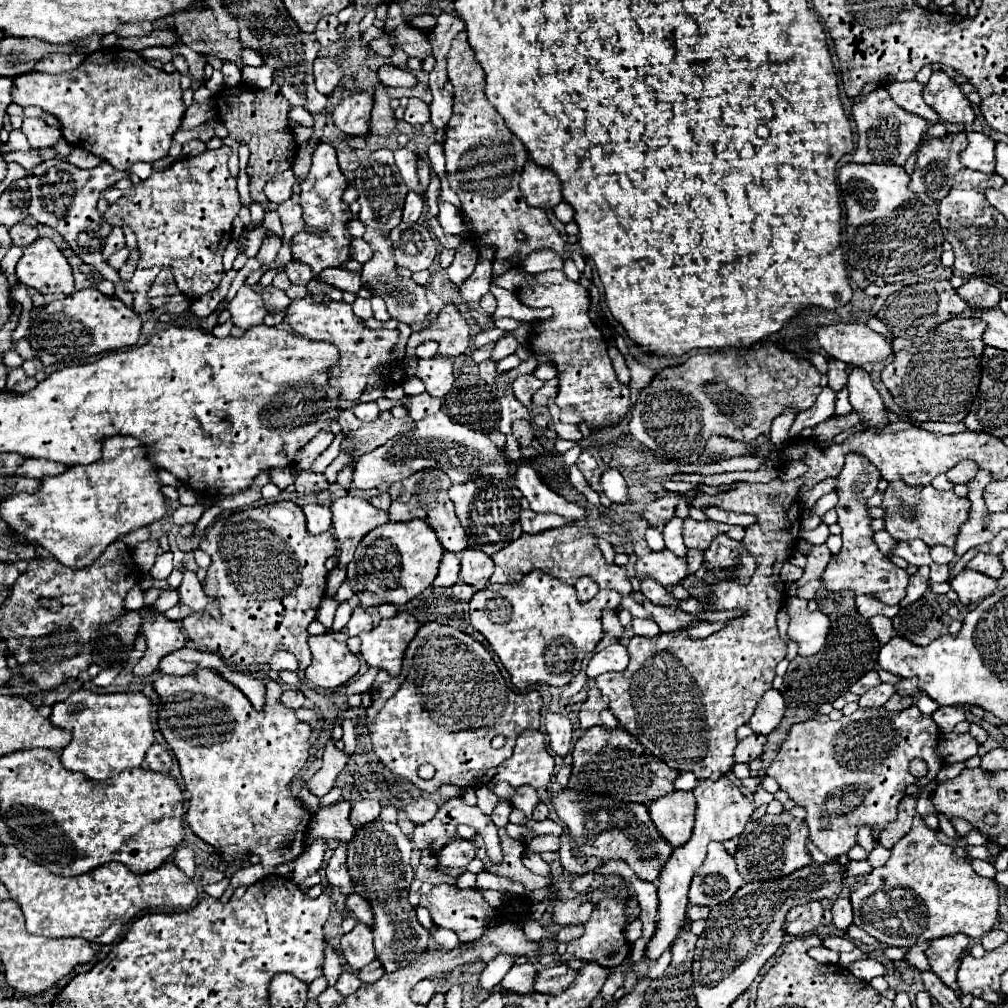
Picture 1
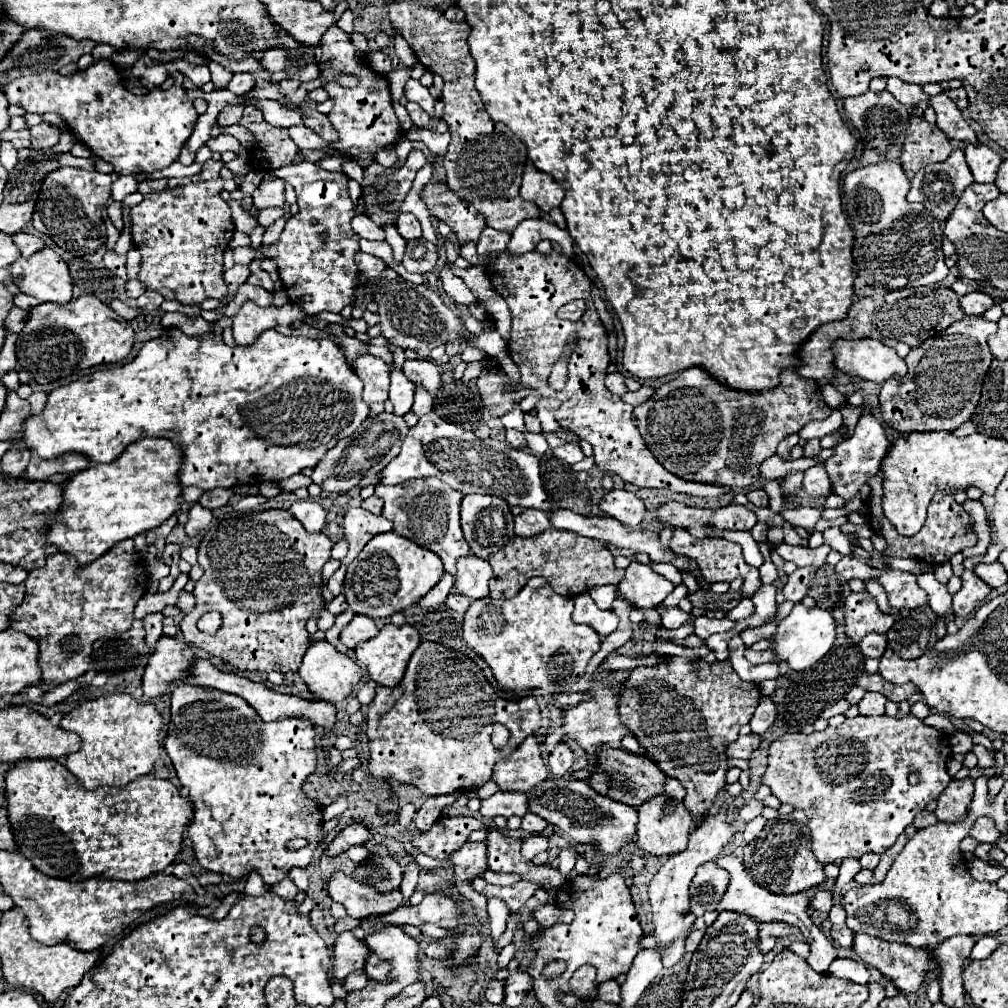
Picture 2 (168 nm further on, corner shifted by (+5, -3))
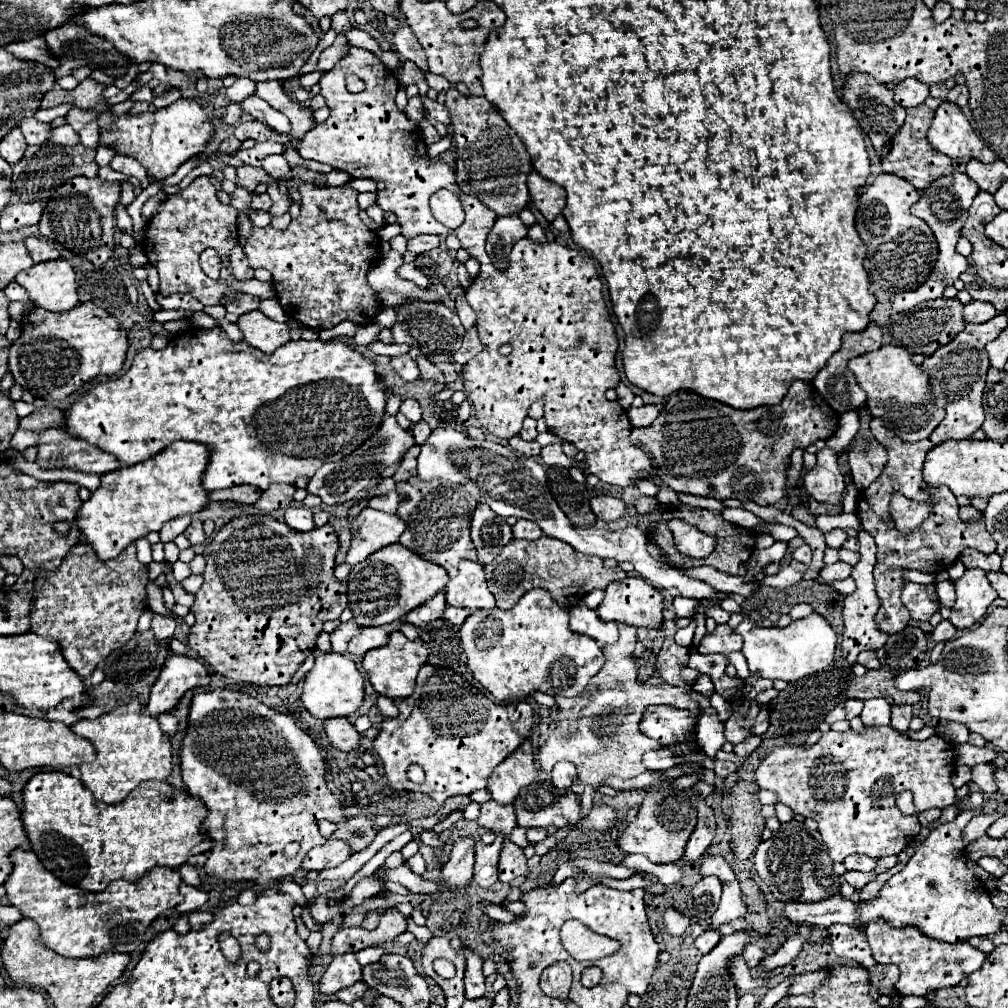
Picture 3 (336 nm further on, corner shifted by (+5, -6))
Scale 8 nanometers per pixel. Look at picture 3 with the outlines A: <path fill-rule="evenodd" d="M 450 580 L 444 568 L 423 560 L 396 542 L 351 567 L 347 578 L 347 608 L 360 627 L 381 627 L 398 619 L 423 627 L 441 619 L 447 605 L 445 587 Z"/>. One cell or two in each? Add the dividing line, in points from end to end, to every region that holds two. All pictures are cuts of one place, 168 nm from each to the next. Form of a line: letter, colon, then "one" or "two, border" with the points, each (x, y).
A: two, border (444, 589), (414, 607), (403, 619)

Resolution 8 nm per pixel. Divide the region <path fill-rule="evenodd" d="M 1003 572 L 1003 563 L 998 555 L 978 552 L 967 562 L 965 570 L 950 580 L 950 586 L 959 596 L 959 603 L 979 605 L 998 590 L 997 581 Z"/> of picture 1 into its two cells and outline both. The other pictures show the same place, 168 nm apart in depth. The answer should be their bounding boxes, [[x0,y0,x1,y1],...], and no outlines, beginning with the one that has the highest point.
[[965,552,1004,579],[950,569,998,605]]

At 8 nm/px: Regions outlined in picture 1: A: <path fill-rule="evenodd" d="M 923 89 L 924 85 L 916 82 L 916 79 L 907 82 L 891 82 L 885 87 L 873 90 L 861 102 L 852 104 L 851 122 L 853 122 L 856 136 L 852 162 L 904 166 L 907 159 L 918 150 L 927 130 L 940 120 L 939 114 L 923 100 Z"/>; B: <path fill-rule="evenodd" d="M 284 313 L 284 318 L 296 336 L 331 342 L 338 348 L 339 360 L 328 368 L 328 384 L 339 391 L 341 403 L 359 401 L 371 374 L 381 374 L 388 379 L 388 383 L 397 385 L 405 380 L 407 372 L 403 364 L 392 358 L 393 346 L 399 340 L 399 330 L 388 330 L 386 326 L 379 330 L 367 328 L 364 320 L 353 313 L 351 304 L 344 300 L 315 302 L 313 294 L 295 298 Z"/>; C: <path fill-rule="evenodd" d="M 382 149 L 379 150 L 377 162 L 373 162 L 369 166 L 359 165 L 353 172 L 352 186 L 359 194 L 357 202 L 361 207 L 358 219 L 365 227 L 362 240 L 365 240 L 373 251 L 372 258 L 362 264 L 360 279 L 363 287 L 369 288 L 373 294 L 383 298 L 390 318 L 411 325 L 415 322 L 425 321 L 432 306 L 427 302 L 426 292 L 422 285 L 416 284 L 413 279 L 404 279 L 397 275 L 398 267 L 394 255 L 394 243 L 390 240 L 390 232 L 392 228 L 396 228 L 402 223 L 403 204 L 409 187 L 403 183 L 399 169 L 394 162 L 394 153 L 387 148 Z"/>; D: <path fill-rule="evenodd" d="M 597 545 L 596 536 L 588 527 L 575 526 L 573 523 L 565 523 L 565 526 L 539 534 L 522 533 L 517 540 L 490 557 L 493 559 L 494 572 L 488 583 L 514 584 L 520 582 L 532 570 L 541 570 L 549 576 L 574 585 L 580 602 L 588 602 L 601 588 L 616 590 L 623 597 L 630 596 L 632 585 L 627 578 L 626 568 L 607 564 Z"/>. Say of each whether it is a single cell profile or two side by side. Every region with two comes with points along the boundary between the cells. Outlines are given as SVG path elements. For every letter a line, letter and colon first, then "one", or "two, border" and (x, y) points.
A: two, border (884, 87), (886, 92), (900, 107), (932, 123)
B: one
C: one
D: two, border (574, 585), (575, 581), (581, 575), (584, 575), (589, 576), (599, 588)

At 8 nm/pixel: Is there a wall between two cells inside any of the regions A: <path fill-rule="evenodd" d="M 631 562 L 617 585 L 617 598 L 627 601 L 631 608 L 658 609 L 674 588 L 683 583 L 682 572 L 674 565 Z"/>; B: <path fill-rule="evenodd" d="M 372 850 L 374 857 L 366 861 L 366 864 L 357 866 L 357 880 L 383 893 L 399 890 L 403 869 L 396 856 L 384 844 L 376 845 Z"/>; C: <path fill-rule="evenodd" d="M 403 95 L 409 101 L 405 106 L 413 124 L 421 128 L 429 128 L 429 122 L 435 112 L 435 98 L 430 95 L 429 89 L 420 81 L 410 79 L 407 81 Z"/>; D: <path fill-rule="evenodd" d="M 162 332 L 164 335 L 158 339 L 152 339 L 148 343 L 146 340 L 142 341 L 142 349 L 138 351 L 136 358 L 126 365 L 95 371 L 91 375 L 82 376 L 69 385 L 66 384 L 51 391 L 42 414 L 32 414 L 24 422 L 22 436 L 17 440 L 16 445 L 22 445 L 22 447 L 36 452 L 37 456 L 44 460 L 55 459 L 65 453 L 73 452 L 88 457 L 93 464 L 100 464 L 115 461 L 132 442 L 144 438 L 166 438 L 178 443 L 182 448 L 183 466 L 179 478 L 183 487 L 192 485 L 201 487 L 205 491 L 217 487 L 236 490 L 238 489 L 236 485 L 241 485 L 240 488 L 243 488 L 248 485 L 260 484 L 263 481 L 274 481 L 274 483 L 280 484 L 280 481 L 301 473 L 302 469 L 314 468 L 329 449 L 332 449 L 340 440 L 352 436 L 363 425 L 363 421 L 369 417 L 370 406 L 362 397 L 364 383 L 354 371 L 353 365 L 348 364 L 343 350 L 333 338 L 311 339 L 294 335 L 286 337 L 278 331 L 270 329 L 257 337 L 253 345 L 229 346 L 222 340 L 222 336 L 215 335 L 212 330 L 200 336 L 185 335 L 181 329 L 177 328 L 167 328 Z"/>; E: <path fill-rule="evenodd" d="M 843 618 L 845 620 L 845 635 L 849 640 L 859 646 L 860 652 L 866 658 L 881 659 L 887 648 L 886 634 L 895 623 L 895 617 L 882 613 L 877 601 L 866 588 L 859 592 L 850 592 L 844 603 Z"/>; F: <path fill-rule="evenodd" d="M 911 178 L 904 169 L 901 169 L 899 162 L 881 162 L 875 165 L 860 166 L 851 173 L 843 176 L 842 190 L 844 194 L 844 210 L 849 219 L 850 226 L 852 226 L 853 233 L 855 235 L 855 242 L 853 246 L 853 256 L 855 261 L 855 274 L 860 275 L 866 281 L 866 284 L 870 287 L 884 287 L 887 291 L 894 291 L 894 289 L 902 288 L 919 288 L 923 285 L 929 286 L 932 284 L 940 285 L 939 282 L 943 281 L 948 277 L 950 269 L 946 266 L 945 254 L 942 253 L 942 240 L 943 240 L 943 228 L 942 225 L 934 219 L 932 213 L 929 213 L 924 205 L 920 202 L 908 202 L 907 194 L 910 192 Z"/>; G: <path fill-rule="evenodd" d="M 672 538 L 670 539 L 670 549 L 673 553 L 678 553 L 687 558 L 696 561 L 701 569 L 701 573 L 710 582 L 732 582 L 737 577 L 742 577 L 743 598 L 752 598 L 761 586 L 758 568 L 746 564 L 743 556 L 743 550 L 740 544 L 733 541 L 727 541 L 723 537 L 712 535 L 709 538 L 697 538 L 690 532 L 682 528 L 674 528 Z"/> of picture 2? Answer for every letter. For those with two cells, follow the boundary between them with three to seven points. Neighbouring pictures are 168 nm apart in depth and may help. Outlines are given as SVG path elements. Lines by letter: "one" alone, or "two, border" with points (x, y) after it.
A: two, border (650, 564), (649, 566), (655, 572), (667, 578), (674, 587)
B: one
C: two, border (409, 102), (413, 101), (418, 104), (431, 117)
D: one
E: two, border (884, 634), (868, 632), (859, 641), (859, 645)
F: one
G: one

